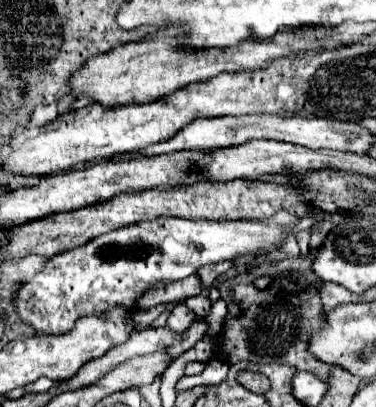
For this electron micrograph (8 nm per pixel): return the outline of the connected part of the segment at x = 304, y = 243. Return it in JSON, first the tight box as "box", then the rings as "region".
{"box":[297,228,311,257],"region":[[[303,228],[303,230],[299,230],[297,232],[297,242],[299,242],[299,248],[301,250],[301,257],[305,257],[311,251],[310,249],[310,238],[311,238],[311,230],[307,228]]]}

